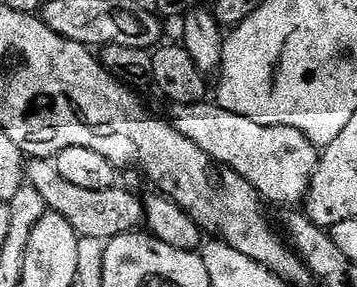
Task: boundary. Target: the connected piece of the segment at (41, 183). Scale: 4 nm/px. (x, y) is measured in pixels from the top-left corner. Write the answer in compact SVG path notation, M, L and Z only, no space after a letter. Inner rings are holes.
M34 159L27 164L26 181L40 196L44 198L47 210L59 213L68 219L78 236L98 239L102 242L111 241L121 233L133 233L143 224L143 198L129 193L126 189L115 187L104 191L88 191L88 187L76 187L76 183L68 183L64 175L60 175L57 164L50 159Z

